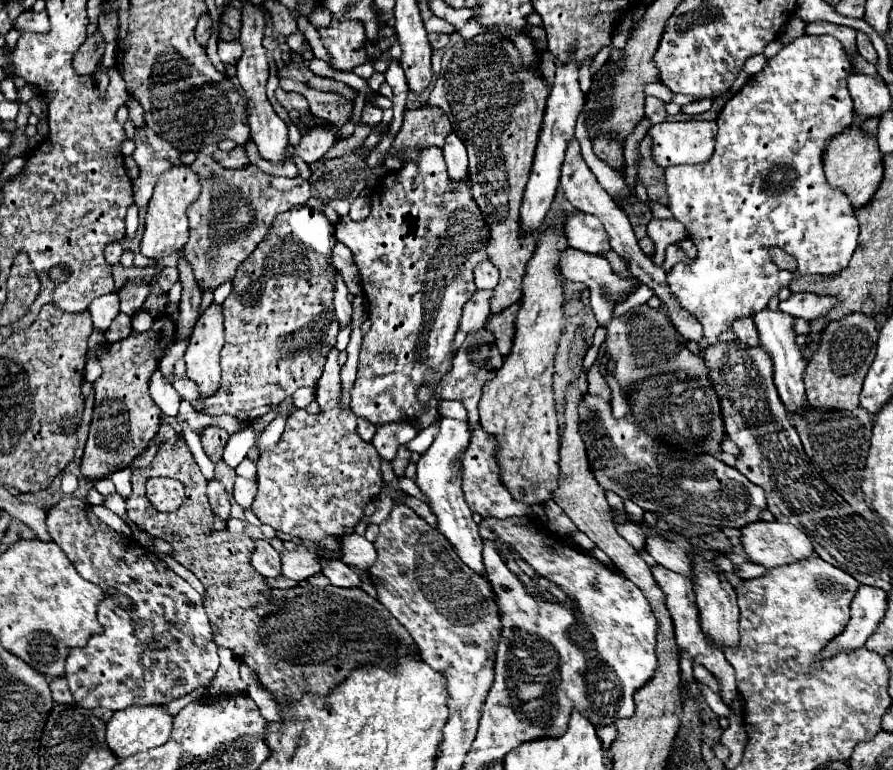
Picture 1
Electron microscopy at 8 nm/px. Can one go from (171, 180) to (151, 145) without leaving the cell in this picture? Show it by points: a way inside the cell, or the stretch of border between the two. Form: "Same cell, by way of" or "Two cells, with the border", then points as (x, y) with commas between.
Two cells, with the border (147, 208), (160, 175), (163, 175), (168, 169), (181, 164)

